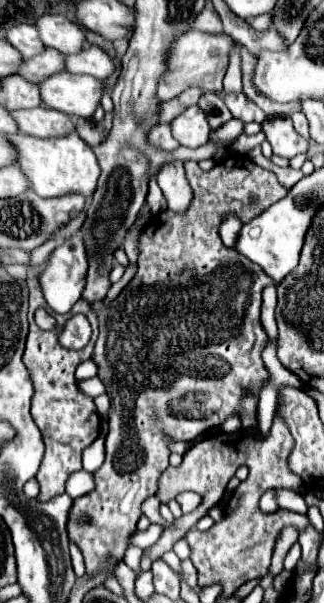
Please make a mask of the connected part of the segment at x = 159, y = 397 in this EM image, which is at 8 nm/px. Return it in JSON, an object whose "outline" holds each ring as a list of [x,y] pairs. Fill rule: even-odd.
{"outline":[[[229,155],[227,159],[216,163],[215,167],[211,171],[207,171],[207,173],[203,173],[195,161],[187,161],[185,163],[185,171],[187,171],[189,185],[193,187],[193,193],[195,193],[193,203],[189,205],[189,211],[185,215],[173,215],[173,211],[161,211],[161,213],[153,215],[149,219],[149,223],[145,225],[145,231],[143,231],[141,241],[139,241],[139,261],[137,261],[139,263],[139,271],[137,271],[137,275],[131,279],[131,283],[111,303],[107,303],[107,305],[103,301],[91,303],[91,309],[97,313],[97,319],[99,319],[99,337],[97,337],[95,349],[93,349],[93,361],[99,367],[99,371],[97,371],[99,379],[107,387],[107,395],[111,399],[111,407],[109,407],[109,433],[107,433],[107,439],[105,439],[107,457],[105,457],[103,467],[99,471],[95,471],[97,487],[95,487],[93,493],[83,495],[73,503],[73,509],[69,513],[69,523],[67,523],[67,531],[69,531],[71,541],[75,541],[79,545],[79,549],[81,549],[81,553],[85,557],[87,575],[99,573],[107,565],[109,559],[117,559],[117,561],[123,559],[123,553],[125,553],[125,549],[129,545],[129,539],[135,533],[135,525],[137,525],[137,521],[141,517],[141,503],[147,497],[155,495],[157,479],[169,467],[168,444],[171,441],[193,441],[195,437],[203,435],[205,431],[223,425],[227,417],[231,417],[231,415],[241,417],[243,415],[241,399],[245,395],[249,395],[249,393],[259,397],[261,387],[269,381],[269,373],[267,373],[267,369],[265,369],[265,365],[261,361],[261,345],[267,343],[267,335],[265,335],[265,329],[261,325],[259,315],[261,315],[261,291],[273,281],[269,279],[269,275],[259,265],[255,265],[253,261],[249,261],[241,253],[227,249],[219,237],[218,229],[219,223],[225,217],[225,213],[235,213],[242,223],[248,223],[263,213],[267,207],[271,207],[273,203],[283,199],[287,195],[287,189],[277,181],[275,173],[255,165],[245,155]],[[251,197],[255,197],[257,201],[251,203]]]}

